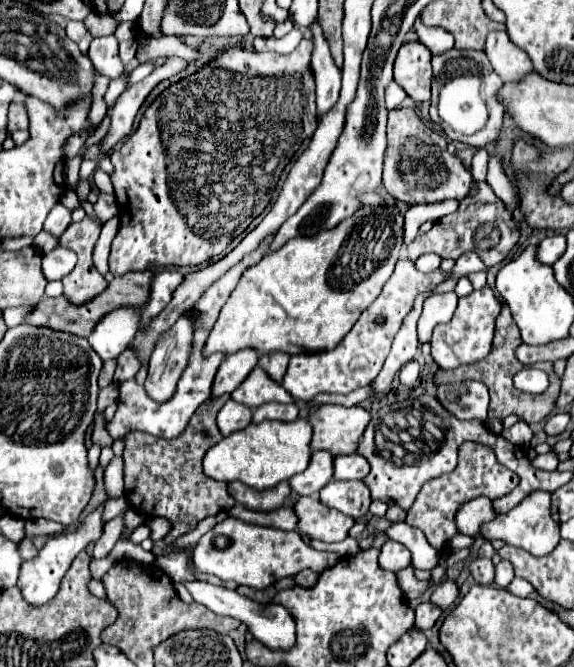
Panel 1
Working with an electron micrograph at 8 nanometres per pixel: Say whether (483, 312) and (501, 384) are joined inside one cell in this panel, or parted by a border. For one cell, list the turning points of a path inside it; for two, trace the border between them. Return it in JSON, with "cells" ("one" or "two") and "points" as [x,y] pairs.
{"cells":"two","points":[[441,369],[453,370],[463,365],[475,364],[488,357],[493,342],[495,321],[500,313],[502,300]]}

